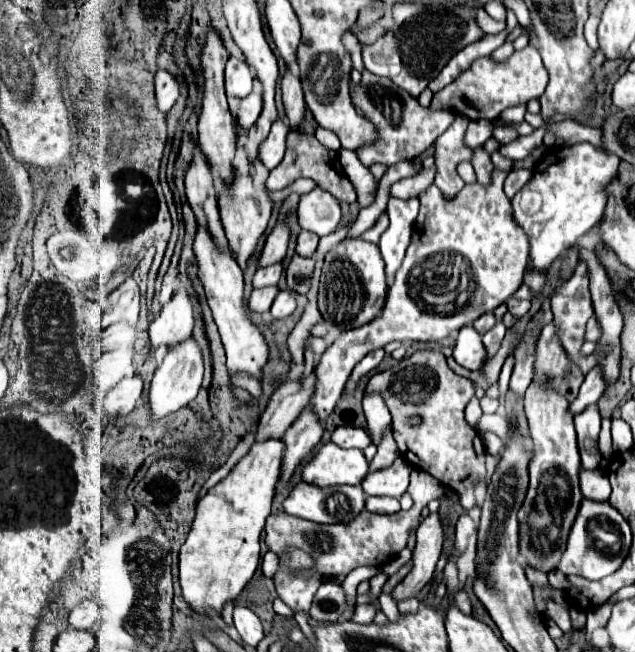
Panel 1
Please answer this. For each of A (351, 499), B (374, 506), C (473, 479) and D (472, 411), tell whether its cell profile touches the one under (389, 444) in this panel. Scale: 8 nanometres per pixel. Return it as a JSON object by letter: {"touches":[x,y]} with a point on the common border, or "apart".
{"A":"apart","B":"apart","C":{"touches":[395,441]},"D":"apart"}

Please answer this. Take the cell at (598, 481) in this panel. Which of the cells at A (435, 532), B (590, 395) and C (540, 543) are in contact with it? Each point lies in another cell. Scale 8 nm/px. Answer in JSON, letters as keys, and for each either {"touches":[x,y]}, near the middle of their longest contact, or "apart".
{"A":"apart","B":"apart","C":{"touches":[579,483]}}

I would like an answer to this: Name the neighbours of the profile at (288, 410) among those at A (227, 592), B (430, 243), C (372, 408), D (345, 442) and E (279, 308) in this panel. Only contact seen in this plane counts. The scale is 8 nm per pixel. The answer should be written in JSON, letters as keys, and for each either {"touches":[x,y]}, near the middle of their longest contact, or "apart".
{"A":{"touches":[270,438]},"B":{"touches":[311,395]},"C":"apart","D":"apart","E":"apart"}

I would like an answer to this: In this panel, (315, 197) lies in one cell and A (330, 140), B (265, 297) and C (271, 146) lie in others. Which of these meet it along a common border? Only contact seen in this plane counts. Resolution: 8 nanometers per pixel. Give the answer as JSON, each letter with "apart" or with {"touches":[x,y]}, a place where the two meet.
{"A":"apart","B":"apart","C":"apart"}

